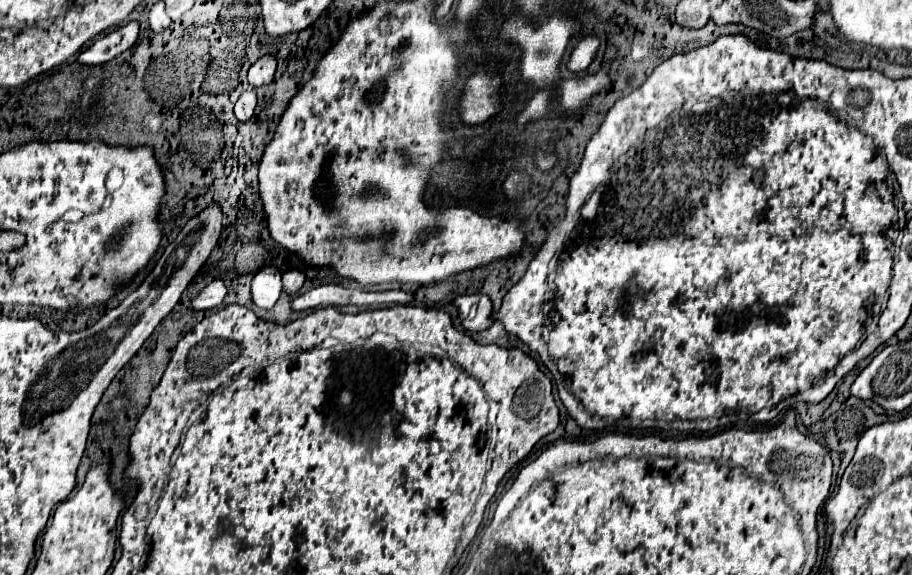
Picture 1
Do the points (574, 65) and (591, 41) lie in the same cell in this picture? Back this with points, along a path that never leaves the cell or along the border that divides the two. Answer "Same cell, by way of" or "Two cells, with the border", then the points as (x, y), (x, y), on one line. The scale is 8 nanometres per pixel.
Same cell, by way of (582, 53)

